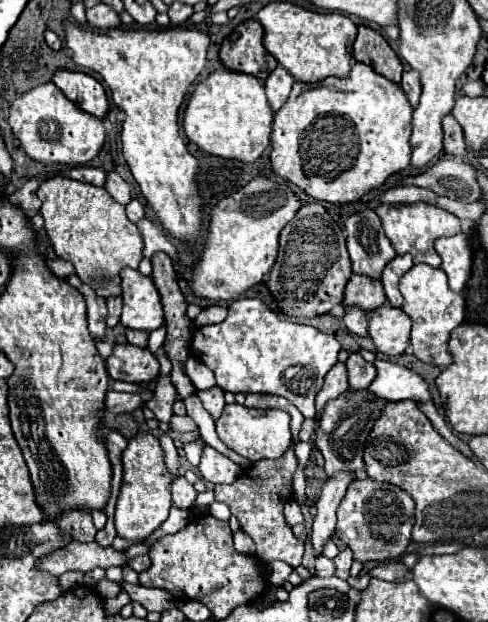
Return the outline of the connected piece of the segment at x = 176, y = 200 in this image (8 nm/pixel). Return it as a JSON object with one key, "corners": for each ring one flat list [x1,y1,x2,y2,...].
{"corners":[[63,19,65,27,65,47,71,49,71,59,87,67,103,77,103,81,109,85,113,103,125,111,125,121,123,121,123,131,121,131,121,143,123,143,123,157,139,183,145,199,161,219,163,227,181,241,195,241,199,237,201,229,201,205,203,201,199,199,197,185,195,185,195,175,199,171,199,163,193,155,189,155,181,135,179,135,179,125,177,125,177,115,179,107,191,87,191,83,197,79,197,75,205,67,205,57,207,57,207,47,209,47,209,37,203,29,197,27,165,27,165,29,137,29,137,31,125,31,121,27,109,29,109,31,83,31,77,23,71,23]]}

